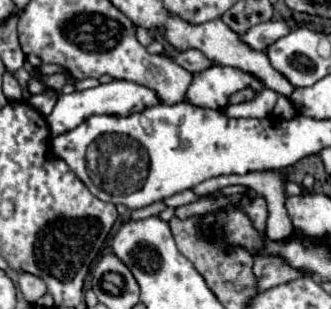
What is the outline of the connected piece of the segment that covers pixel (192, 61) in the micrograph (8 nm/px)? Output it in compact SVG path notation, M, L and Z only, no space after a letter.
M188 49L188 51L180 51L174 59L180 67L184 67L186 71L190 73L196 73L196 71L202 71L202 69L208 69L212 65L210 59L206 59L198 49Z

